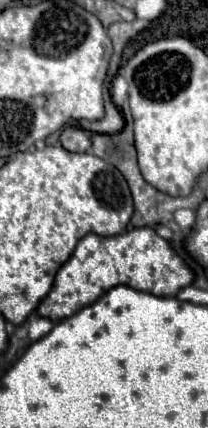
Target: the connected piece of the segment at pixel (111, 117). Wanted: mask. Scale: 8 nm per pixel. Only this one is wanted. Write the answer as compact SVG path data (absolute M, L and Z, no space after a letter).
M105 93L105 117L99 121L79 121L79 127L93 131L93 133L113 135L125 127L125 121L123 121L123 115L119 113L119 109L113 105L109 93Z

